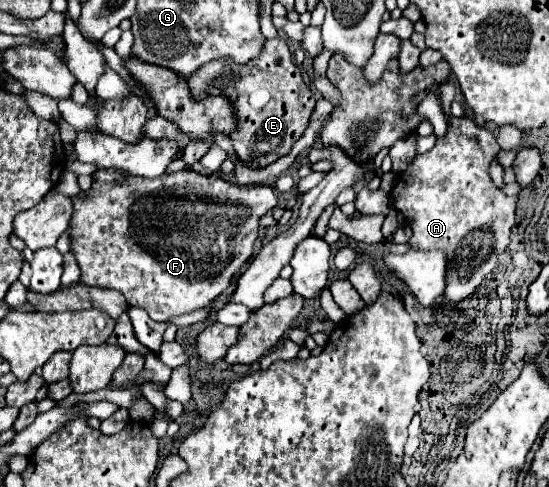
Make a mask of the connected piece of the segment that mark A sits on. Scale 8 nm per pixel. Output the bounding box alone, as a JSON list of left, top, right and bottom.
[391,117,517,301]

